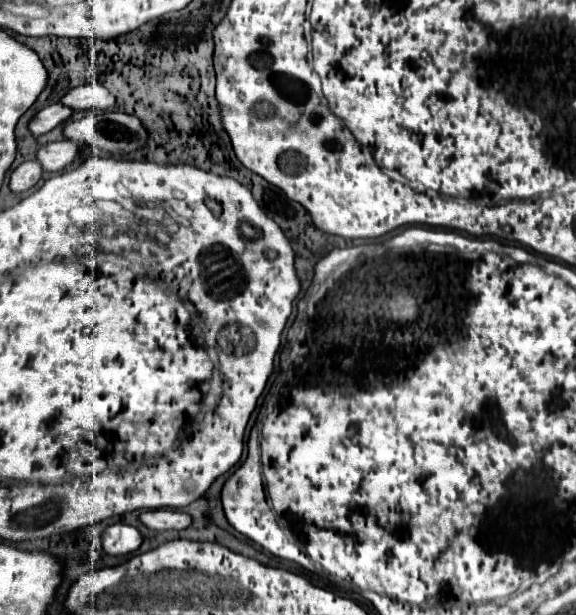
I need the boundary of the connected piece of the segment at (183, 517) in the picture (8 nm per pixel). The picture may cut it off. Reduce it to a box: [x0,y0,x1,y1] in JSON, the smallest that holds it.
[140,508,192,530]

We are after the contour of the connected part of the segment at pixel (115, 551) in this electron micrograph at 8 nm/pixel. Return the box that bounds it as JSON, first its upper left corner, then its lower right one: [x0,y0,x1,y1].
[102,524,142,556]

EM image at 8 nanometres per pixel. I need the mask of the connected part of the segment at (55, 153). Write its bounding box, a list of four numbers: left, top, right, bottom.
[38,140,78,172]

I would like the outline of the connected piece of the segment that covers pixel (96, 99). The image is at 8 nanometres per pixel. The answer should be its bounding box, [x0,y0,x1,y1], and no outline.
[60,82,114,110]

